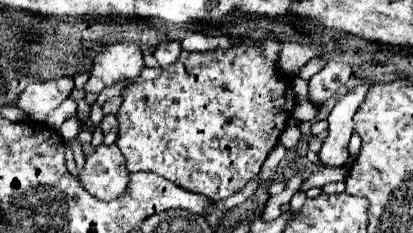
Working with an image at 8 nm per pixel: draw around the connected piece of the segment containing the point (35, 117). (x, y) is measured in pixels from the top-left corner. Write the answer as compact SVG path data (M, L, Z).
M71 76L53 78L45 82L33 82L21 92L17 106L29 116L29 120L45 122L47 114L53 112L71 94L71 90L73 90Z

